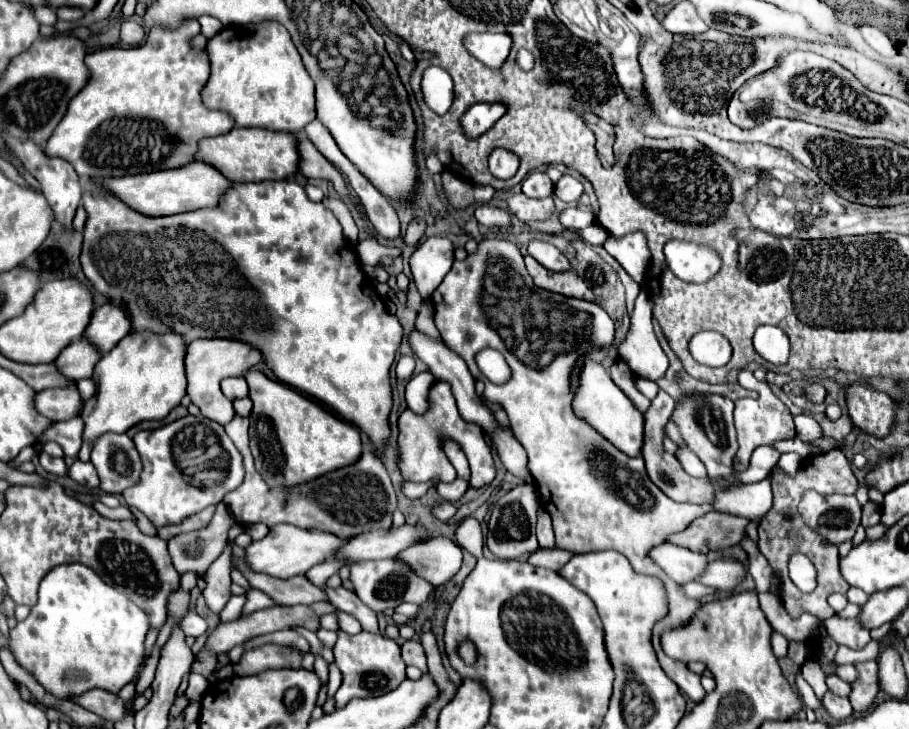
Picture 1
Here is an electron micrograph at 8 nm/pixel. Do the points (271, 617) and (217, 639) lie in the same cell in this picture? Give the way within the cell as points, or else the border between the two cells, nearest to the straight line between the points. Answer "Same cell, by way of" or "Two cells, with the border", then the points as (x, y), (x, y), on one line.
Same cell, by way of (244, 627)

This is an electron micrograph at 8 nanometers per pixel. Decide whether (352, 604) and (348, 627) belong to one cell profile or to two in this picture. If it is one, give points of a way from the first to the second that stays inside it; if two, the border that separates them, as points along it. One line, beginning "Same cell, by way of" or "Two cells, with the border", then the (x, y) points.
Two cells, with the border (338, 610), (341, 610), (342, 612), (347, 612), (349, 615), (354, 616), (354, 618), (356, 618), (356, 620), (360, 622), (361, 627), (363, 629)

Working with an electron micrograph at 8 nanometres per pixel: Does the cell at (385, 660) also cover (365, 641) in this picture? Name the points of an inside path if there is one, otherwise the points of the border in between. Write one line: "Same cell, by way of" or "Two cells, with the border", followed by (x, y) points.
Same cell, by way of (372, 655)

